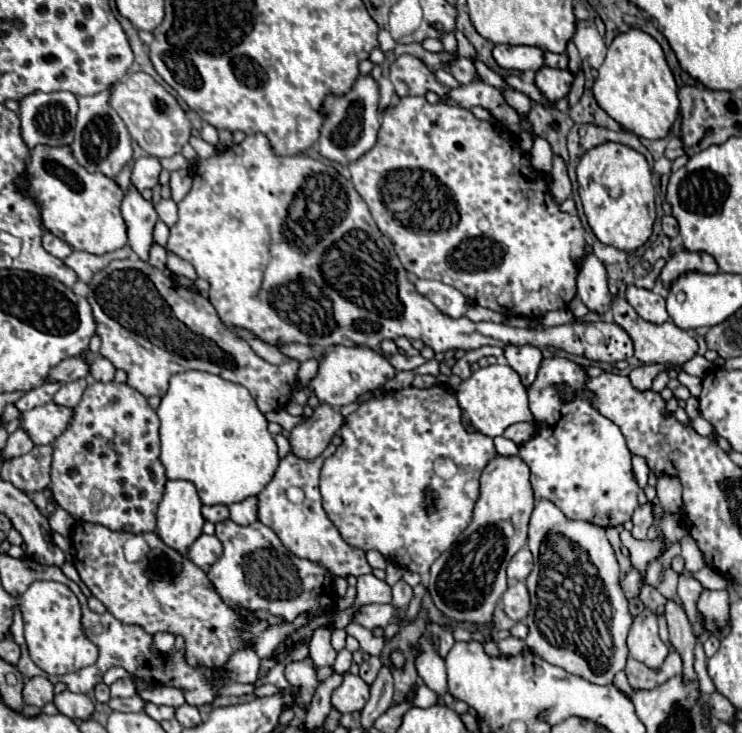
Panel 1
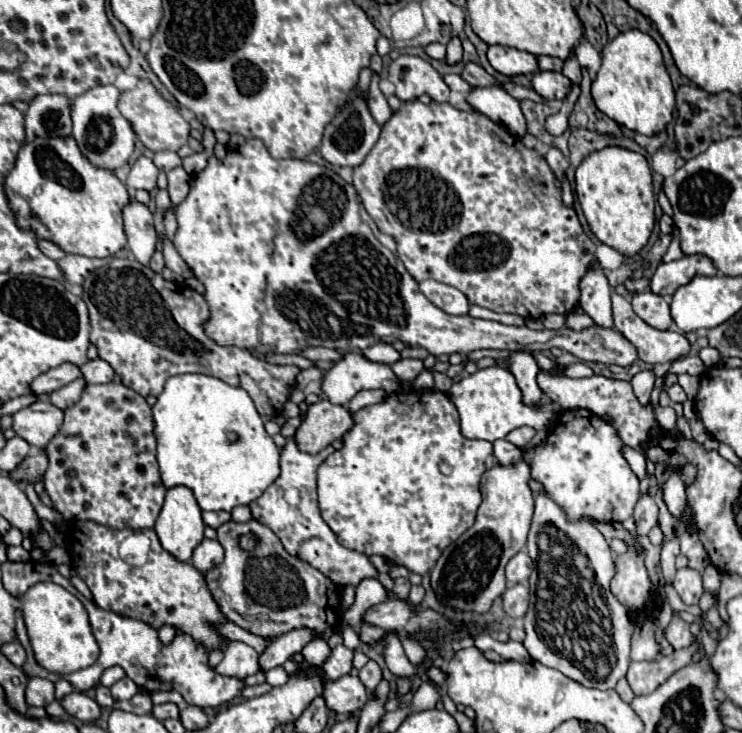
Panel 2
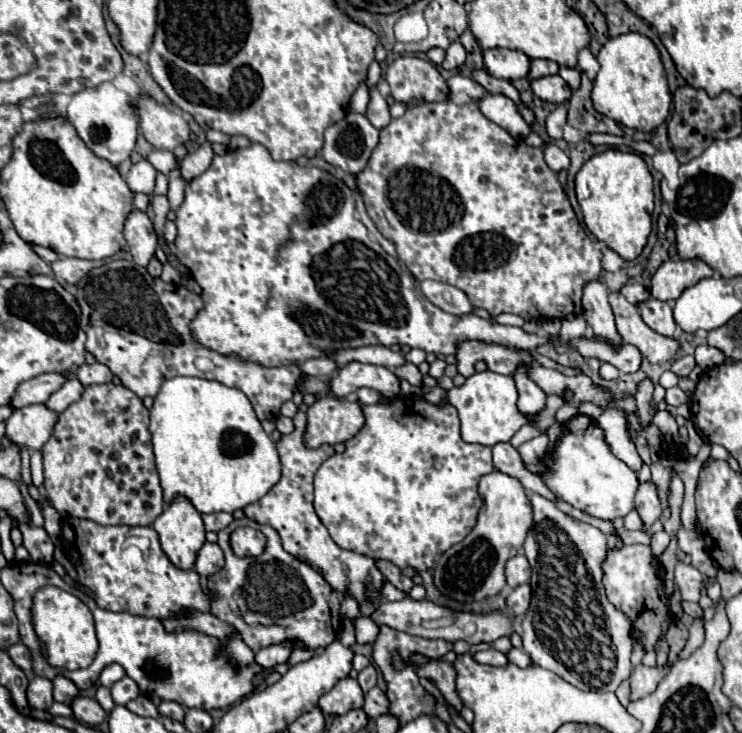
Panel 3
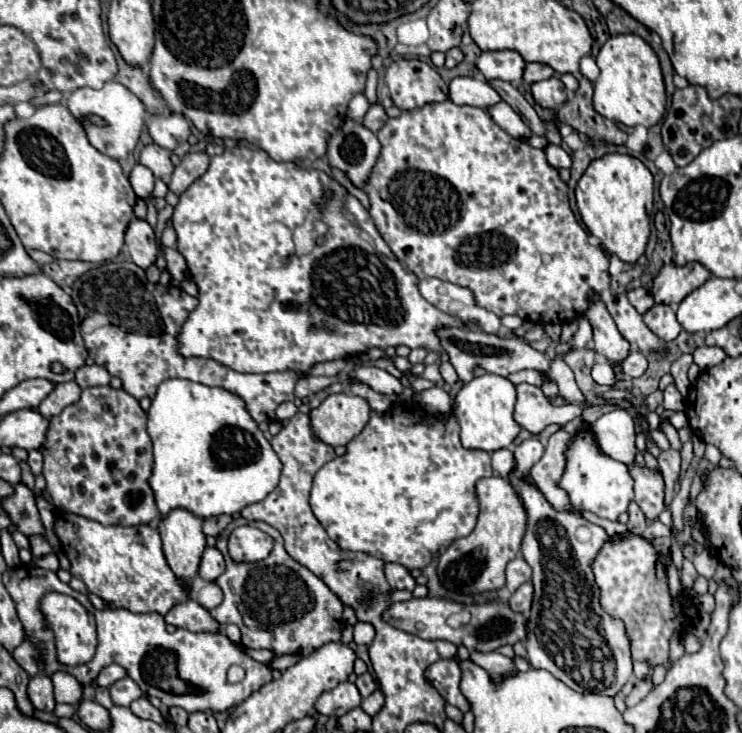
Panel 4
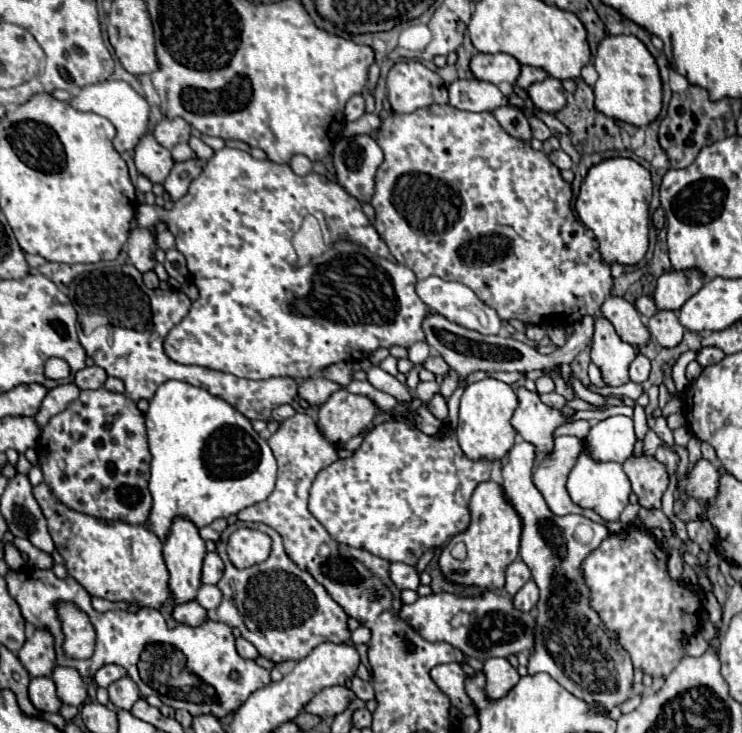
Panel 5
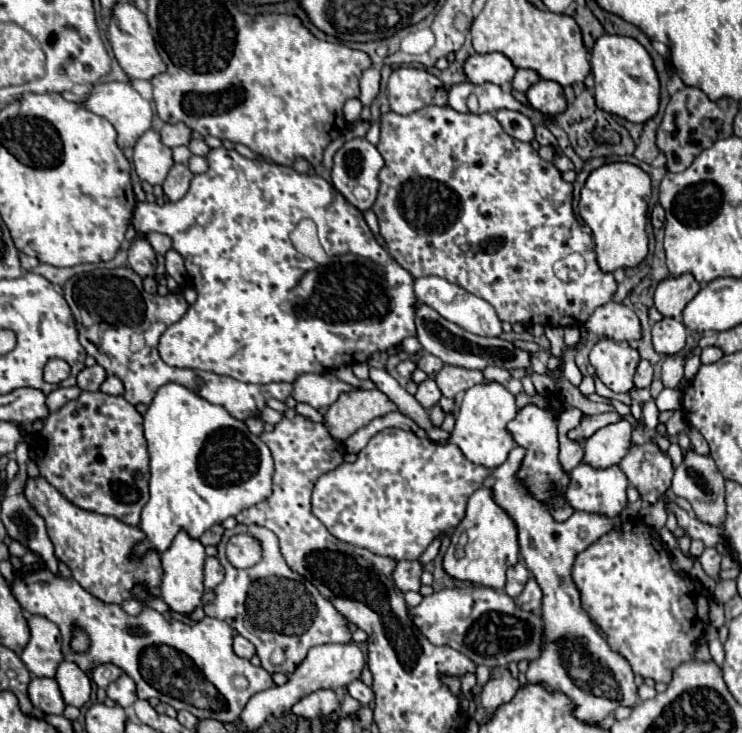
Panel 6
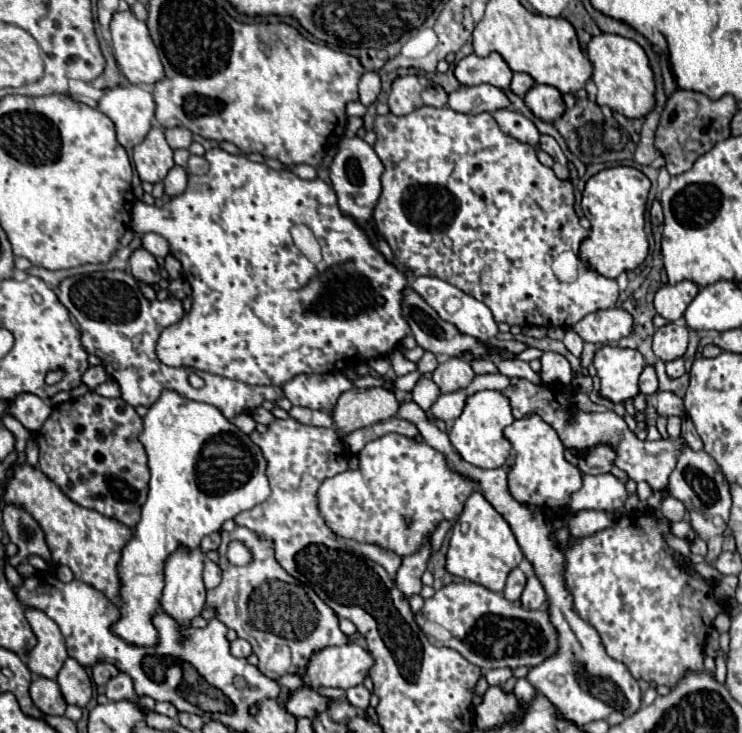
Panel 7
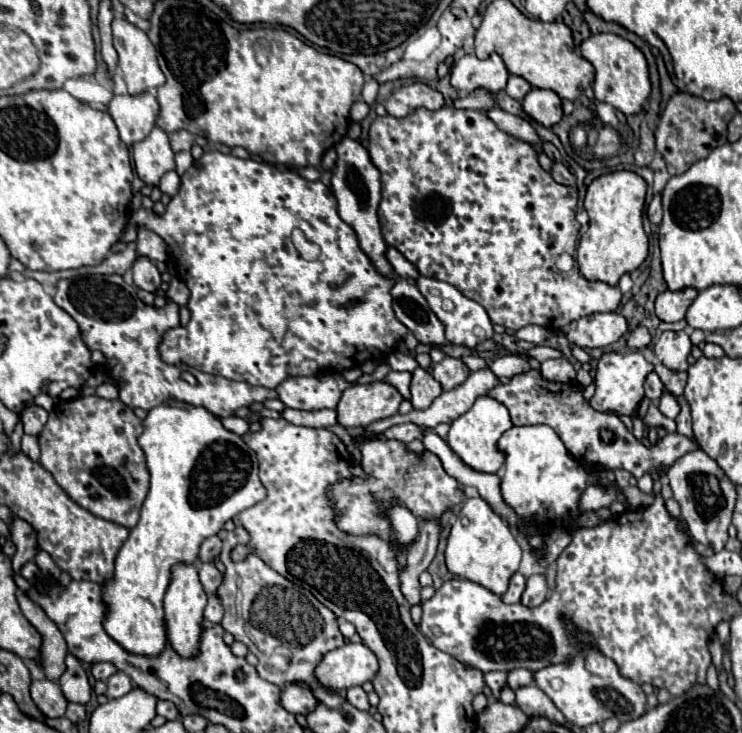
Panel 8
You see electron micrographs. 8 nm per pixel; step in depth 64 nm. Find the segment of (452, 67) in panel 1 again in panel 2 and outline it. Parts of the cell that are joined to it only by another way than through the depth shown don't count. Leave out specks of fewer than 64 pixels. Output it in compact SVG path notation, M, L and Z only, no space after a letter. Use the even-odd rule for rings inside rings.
M466 62L462 72L460 72L462 80L466 80L470 86L488 86L488 84L496 84L496 78L490 76L480 64L474 64L474 62Z

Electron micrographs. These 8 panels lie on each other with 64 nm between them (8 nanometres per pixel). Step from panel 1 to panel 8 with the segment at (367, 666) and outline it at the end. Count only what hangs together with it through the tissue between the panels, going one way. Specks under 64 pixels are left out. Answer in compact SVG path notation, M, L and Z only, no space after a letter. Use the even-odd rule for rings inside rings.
M354 686L348 690L348 702L358 708L358 710L368 710L370 704L368 704L368 694L362 690L362 686Z

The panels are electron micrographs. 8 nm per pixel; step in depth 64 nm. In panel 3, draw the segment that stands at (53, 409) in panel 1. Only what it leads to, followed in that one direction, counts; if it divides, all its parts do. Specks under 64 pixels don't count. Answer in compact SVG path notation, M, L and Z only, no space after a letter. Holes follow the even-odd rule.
M30 404L14 410L6 422L6 436L26 448L40 450L58 422L58 414L44 404Z

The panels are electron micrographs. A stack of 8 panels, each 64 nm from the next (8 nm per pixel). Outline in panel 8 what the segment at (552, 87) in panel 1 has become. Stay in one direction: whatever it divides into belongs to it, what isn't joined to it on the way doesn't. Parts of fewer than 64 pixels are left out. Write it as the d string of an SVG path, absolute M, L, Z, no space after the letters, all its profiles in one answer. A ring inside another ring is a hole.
M532 88L524 100L522 100L524 110L542 126L550 128L562 118L562 100L556 92L552 90L542 90L542 88Z

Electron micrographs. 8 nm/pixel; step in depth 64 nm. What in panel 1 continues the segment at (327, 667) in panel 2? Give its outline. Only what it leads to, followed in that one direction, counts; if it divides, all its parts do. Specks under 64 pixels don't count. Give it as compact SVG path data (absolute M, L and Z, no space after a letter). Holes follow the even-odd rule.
M346 648L344 650L340 650L338 652L338 658L336 658L336 664L334 664L334 672L340 672L340 674L344 674L344 672L348 672L348 668L350 668L350 664L352 664L352 653L348 652Z

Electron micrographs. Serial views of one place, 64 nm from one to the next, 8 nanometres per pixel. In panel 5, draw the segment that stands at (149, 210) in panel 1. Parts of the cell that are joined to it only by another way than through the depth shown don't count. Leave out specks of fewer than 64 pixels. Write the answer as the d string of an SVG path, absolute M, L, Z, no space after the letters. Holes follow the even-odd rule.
M132 228L130 236L128 236L128 256L132 260L132 264L140 270L140 272L148 272L154 268L156 258L156 240L154 234L148 228Z

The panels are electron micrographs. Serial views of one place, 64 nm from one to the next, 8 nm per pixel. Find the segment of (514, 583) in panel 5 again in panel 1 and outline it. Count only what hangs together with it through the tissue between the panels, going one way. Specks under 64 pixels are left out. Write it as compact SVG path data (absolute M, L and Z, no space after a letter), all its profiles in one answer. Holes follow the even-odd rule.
M524 546L510 560L510 564L508 564L508 578L512 578L512 580L526 580L530 570L532 570L532 566L534 566L532 552L530 552L528 546Z

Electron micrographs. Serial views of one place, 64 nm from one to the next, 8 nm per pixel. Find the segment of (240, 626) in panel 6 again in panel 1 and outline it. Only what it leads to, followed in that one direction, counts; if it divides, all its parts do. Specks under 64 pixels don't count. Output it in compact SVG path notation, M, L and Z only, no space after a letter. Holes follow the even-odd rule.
M228 518L216 524L216 536L222 542L222 556L210 566L208 578L220 598L230 608L236 608L244 618L276 624L282 620L292 622L302 612L318 616L326 608L334 608L338 598L334 590L334 576L318 562L298 558L286 550L272 528L262 522L240 526Z

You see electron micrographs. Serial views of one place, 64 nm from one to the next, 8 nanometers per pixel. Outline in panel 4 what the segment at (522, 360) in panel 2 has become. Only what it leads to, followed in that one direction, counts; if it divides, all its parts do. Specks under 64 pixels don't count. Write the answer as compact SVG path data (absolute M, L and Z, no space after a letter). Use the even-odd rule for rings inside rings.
M522 382L516 386L516 390L518 390L518 402L516 402L514 418L522 428L534 434L544 430L548 424L570 422L582 416L582 410L578 406L550 404L538 386Z

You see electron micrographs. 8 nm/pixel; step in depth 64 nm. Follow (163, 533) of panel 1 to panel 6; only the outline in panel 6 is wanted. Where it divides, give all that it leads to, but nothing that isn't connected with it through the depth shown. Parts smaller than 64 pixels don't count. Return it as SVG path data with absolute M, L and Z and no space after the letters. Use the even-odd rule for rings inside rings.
M180 530L176 534L176 538L172 540L170 548L162 554L162 568L164 568L164 578L162 578L162 598L164 602L180 612L180 614L188 614L194 608L202 606L202 592L204 592L204 584L202 584L202 568L204 568L204 546L200 540L190 538L186 530Z

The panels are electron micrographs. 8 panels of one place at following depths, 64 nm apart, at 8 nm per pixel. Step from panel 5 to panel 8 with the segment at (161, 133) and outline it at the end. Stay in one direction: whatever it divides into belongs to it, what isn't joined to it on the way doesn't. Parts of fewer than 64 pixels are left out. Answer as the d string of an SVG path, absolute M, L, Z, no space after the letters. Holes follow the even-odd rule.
M178 130L178 132L170 134L170 146L172 146L174 152L190 150L192 144L194 144L194 136L188 130Z

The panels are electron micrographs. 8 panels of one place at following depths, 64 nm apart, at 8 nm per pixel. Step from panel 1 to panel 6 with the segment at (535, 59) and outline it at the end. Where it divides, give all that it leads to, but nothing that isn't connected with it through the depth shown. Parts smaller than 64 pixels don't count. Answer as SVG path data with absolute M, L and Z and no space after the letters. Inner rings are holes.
M500 52L492 54L474 54L464 64L464 74L474 84L492 82L502 86L504 82L512 82L516 74L516 66Z

